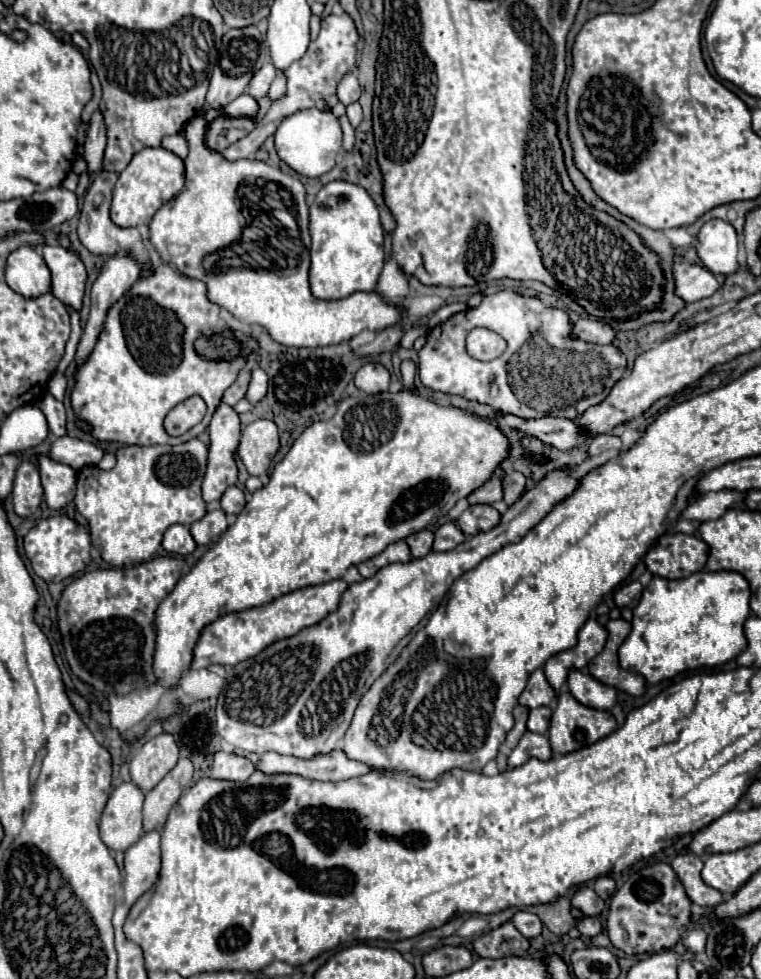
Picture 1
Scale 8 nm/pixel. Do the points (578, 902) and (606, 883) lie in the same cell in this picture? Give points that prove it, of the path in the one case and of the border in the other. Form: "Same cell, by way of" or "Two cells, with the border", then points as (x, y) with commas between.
Two cells, with the border (591, 885), (594, 888), (596, 895), (598, 895), (598, 897), (601, 897), (605, 902)

